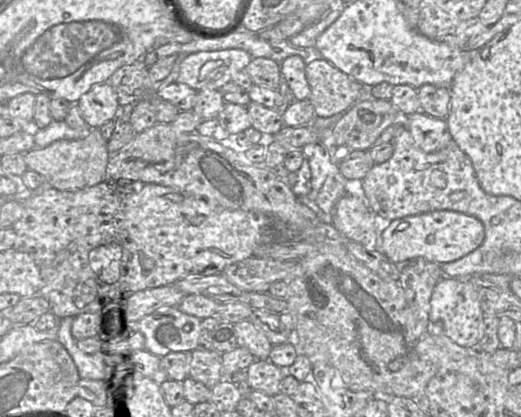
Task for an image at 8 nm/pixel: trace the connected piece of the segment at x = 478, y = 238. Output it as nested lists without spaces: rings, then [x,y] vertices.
[[[441,210],[386,222],[380,226],[377,251],[396,264],[418,258],[444,264],[472,253],[484,238],[484,225],[479,219],[461,212]]]

